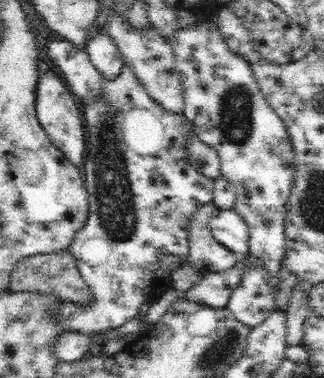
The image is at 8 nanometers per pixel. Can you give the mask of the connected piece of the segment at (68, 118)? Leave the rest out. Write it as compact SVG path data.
M54 71L41 73L36 84L36 114L43 130L52 141L77 167L83 166L86 155L87 142L85 127L74 94L66 88L66 81L61 80Z

